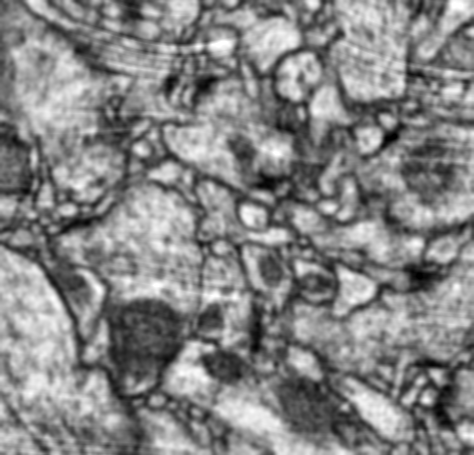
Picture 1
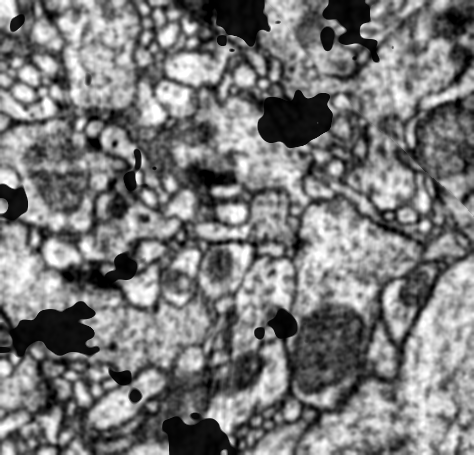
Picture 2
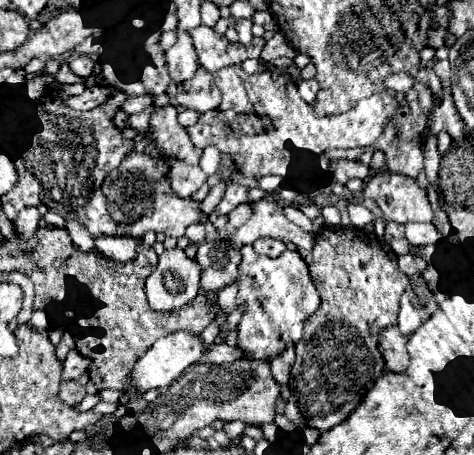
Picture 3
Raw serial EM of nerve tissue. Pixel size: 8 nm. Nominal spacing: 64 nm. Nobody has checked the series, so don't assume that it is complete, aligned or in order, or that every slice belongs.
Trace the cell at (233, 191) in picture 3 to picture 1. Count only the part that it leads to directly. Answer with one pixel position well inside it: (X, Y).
(305, 222)

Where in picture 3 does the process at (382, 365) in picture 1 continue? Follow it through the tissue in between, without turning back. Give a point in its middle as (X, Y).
(74, 367)

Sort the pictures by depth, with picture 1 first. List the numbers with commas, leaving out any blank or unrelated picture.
1, 2, 3

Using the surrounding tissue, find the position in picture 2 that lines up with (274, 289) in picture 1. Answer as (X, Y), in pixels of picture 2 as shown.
(216, 291)

